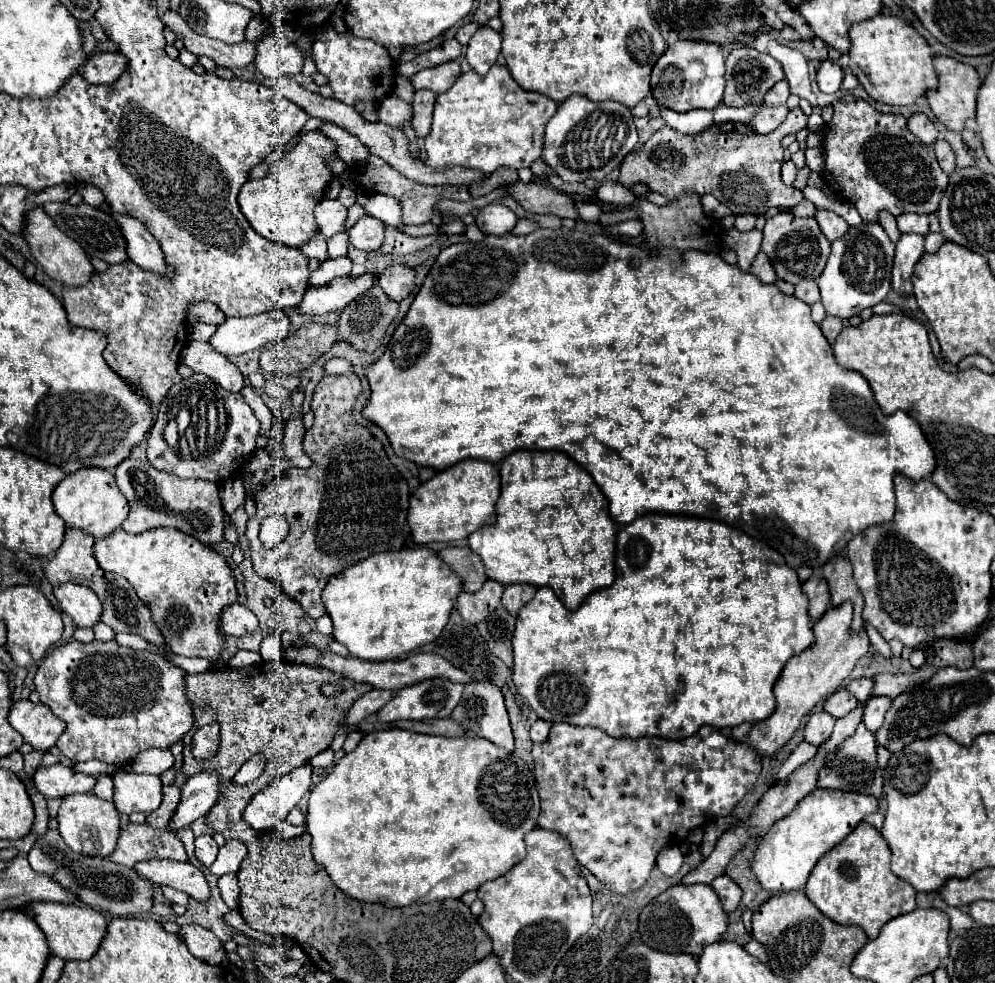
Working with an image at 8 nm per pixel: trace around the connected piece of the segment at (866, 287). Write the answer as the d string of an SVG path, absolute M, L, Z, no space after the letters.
M862 222L860 226L850 226L842 238L832 242L830 258L818 278L826 314L850 318L858 316L864 308L872 308L874 304L882 302L892 286L892 258L894 242L878 222Z

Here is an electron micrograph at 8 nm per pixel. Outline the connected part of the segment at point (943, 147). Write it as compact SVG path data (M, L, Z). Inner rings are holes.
M936 140L932 148L934 148L934 152L936 152L936 158L938 158L940 168L942 168L946 174L950 174L950 172L954 170L954 166L956 166L956 162L954 162L954 152L952 152L950 144L948 144L946 140Z

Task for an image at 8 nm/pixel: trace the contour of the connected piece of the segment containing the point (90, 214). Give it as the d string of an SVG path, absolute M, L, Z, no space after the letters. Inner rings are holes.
M50 202L44 206L44 212L56 222L56 226L70 238L74 238L88 256L104 260L106 264L124 264L128 262L128 254L126 254L126 238L120 230L120 224L102 208L94 208L90 204L78 204L72 206L68 202Z

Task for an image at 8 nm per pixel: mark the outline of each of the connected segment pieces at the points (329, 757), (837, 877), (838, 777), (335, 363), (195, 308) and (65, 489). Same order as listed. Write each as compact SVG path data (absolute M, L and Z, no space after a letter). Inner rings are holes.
M328 748L326 752L314 756L314 758L310 760L310 764L312 764L312 768L328 768L328 766L332 764L332 760L334 760L334 752Z
M862 822L858 828L854 828L854 832L850 832L850 836L846 836L846 840L842 840L842 844L834 846L830 852L826 852L822 856L822 860L818 860L818 868L814 868L814 872L810 874L810 880L806 882L806 896L814 902L814 906L818 906L834 922L860 926L870 940L878 938L880 928L888 920L916 910L914 888L892 874L892 870L890 870L890 848L882 840L882 834L866 822Z
M860 724L856 734L850 736L850 740L846 740L842 748L834 752L834 756L830 756L830 760L826 762L826 768L820 772L818 786L862 792L882 800L882 770L878 768L878 762L876 762L876 736L864 724Z
M333 358L327 361L324 366L327 375L331 374L346 374L353 372L353 366L350 362L342 358Z
M192 302L186 308L186 320L188 322L204 322L204 324L222 324L224 312L218 310L216 304L212 302Z
M82 468L74 474L68 474L54 490L52 494L54 508L58 516L66 522L70 528L80 528L94 536L96 540L112 534L122 526L122 522L128 516L128 502L122 496L120 488L116 486L116 478L112 470L104 468Z

